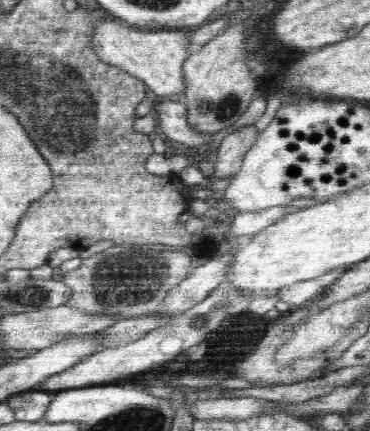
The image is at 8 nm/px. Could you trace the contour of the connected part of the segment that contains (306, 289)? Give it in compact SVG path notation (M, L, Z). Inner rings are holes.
M341 265L340 268L331 269L327 273L315 279L300 281L290 285L285 293L280 295L280 300L290 305L292 310L307 305L310 301L317 299L324 294L325 287L329 287L342 273L345 273L349 266Z

